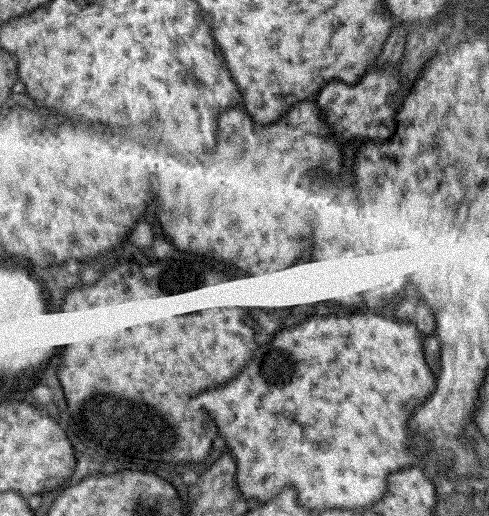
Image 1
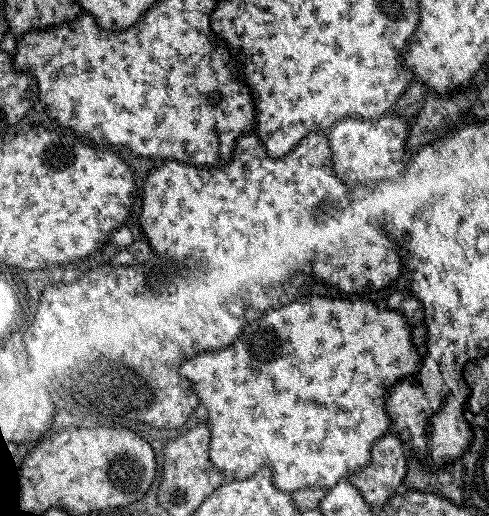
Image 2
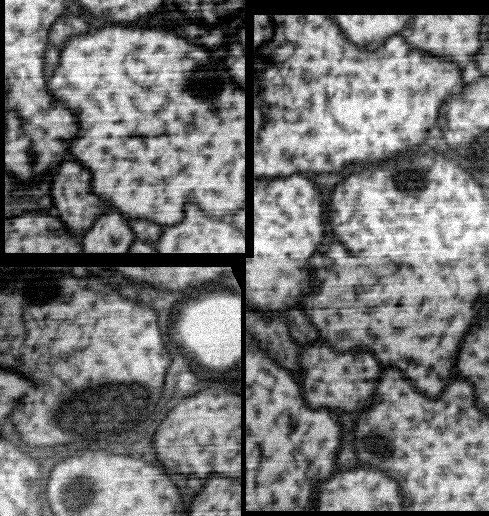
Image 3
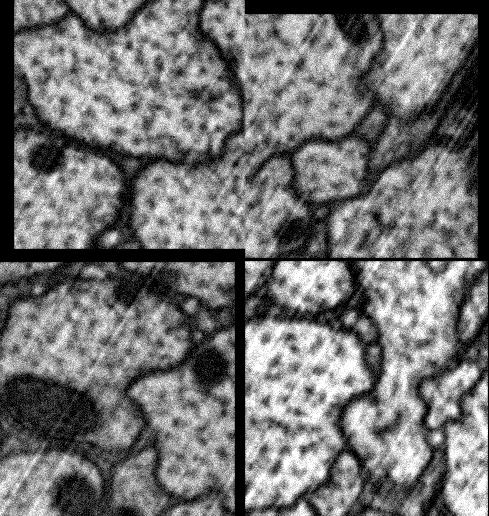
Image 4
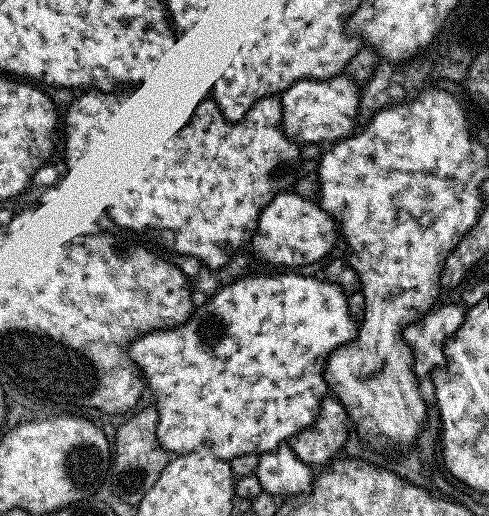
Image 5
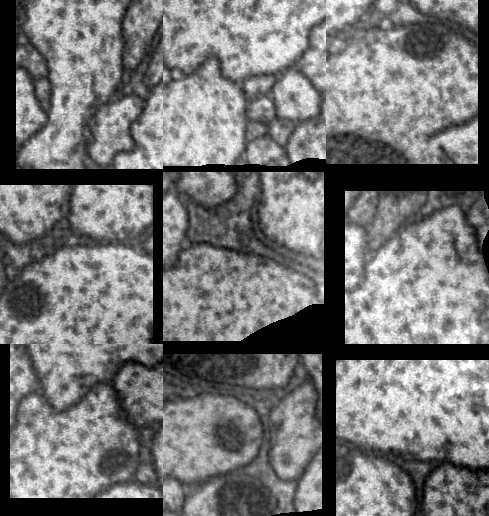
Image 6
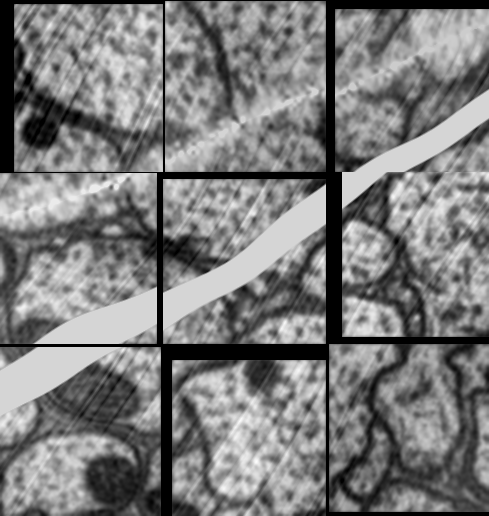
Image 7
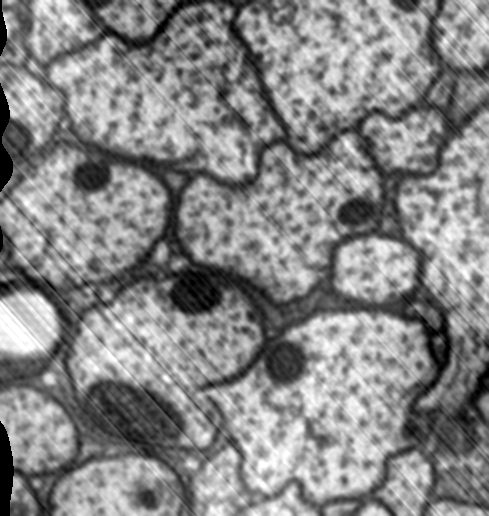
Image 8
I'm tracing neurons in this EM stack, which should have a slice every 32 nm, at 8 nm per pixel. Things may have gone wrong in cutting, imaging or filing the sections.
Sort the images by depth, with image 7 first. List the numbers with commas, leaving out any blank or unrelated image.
7, 5, 4, 2, 3, 6, 1, 8

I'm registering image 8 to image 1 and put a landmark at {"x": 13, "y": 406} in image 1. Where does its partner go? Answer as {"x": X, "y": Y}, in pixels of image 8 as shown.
{"x": 18, "y": 390}

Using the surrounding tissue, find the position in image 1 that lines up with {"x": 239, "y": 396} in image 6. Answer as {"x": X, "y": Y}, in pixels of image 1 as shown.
{"x": 157, "y": 472}

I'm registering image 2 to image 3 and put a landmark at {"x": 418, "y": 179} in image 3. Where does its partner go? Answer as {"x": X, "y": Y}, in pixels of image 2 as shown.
{"x": 52, "y": 154}

